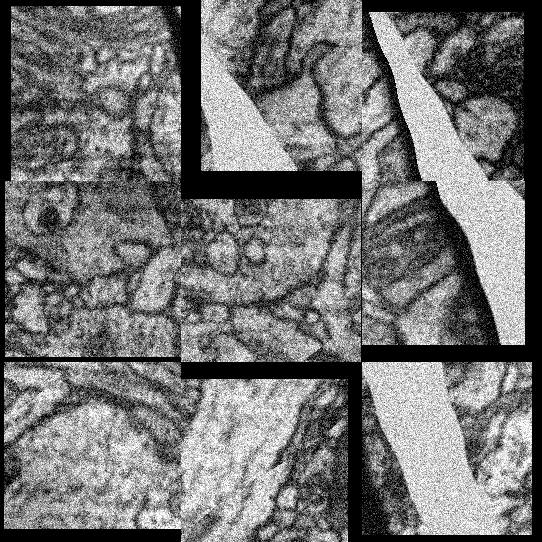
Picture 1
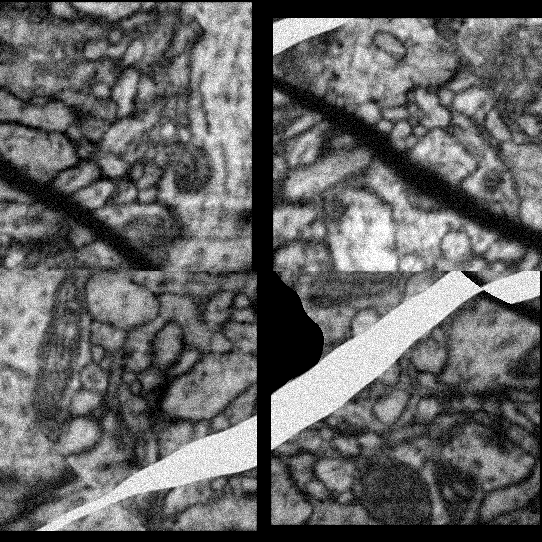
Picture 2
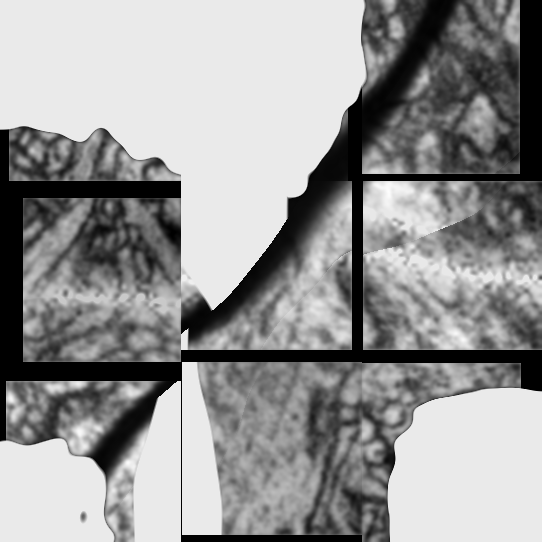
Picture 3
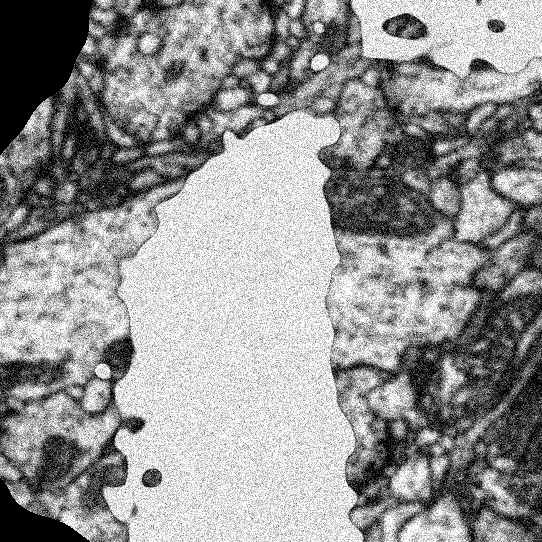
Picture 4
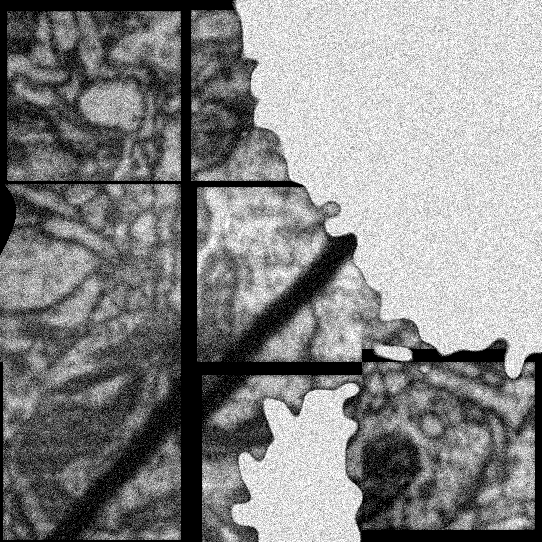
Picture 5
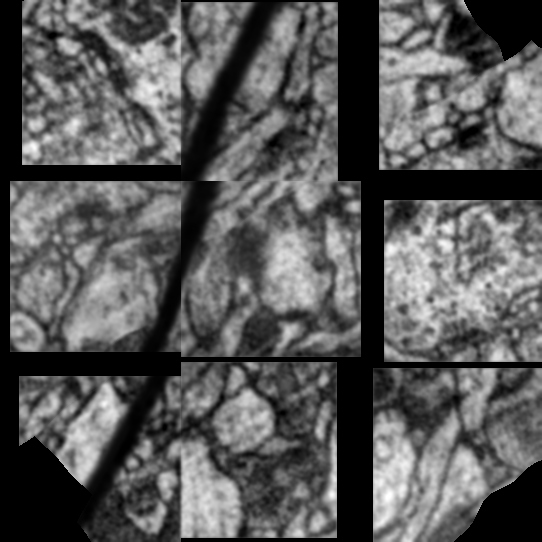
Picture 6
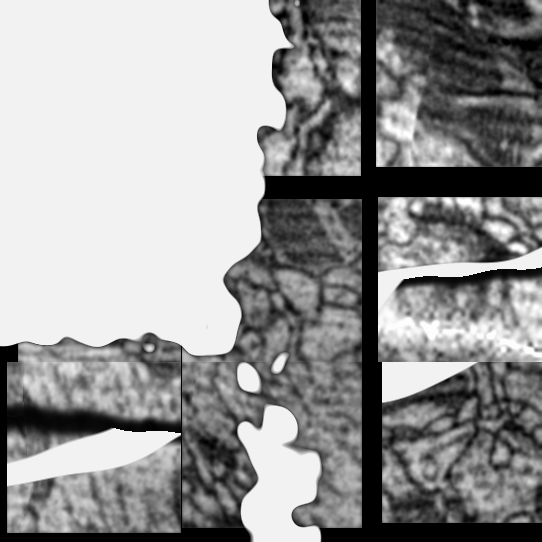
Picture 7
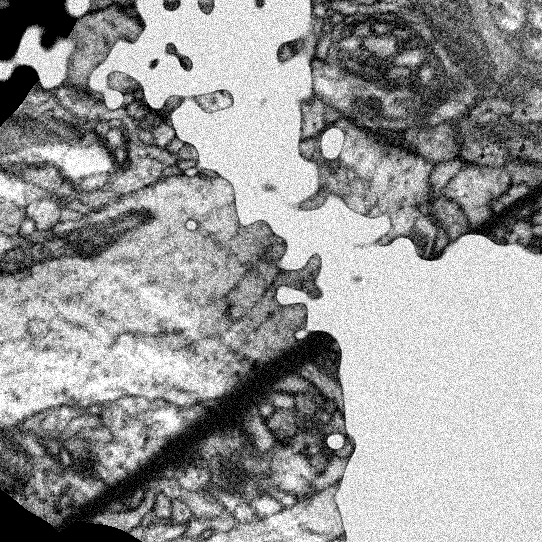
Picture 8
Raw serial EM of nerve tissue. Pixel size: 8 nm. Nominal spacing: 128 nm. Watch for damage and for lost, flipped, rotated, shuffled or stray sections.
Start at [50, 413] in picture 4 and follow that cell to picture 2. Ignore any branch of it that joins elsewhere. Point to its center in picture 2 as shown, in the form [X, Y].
[369, 271]

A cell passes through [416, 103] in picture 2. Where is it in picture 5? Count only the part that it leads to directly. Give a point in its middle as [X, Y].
[511, 402]

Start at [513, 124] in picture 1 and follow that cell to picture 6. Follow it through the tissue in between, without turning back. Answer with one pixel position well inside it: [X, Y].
[241, 423]

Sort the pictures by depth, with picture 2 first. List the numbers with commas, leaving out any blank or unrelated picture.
2, 5, 7, 4, 8, 3, 6, 1

